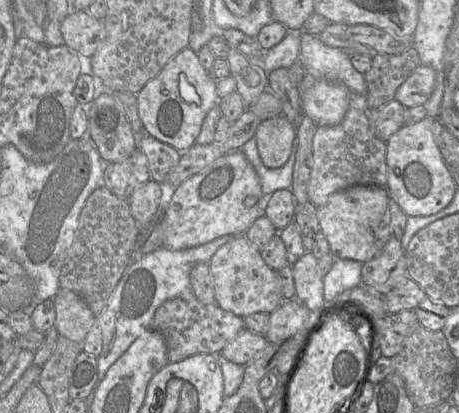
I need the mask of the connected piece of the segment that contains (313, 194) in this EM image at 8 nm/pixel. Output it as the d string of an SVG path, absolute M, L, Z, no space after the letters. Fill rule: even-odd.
M350 106L340 124L317 126L313 139L313 165L307 188L309 201L320 208L333 193L352 186L377 185L387 188L386 152L386 143L374 135L366 113L353 106Z

